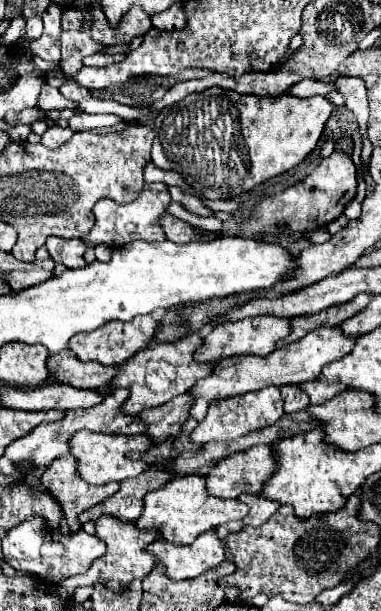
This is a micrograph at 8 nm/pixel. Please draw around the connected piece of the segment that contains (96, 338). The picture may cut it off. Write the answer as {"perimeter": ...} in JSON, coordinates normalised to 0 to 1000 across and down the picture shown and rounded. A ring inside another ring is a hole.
{"perimeter":[[[402,517],[354,520],[354,527],[286,527],[286,530],[265,534],[260,540],[244,540],[239,547],[202,547],[197,553],[186,553],[181,570],[218,592],[260,592],[270,599],[291,599],[291,596],[312,599],[396,560],[396,553],[407,547],[407,534],[412,534],[412,524],[402,524]]]}

